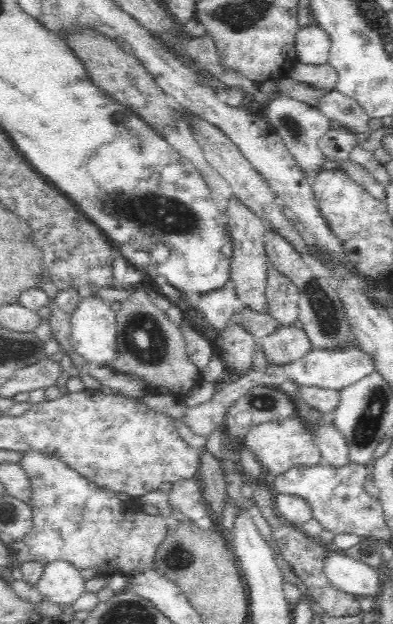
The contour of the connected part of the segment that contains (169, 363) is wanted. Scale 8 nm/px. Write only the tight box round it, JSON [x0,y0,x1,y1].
[110,289,199,396]

